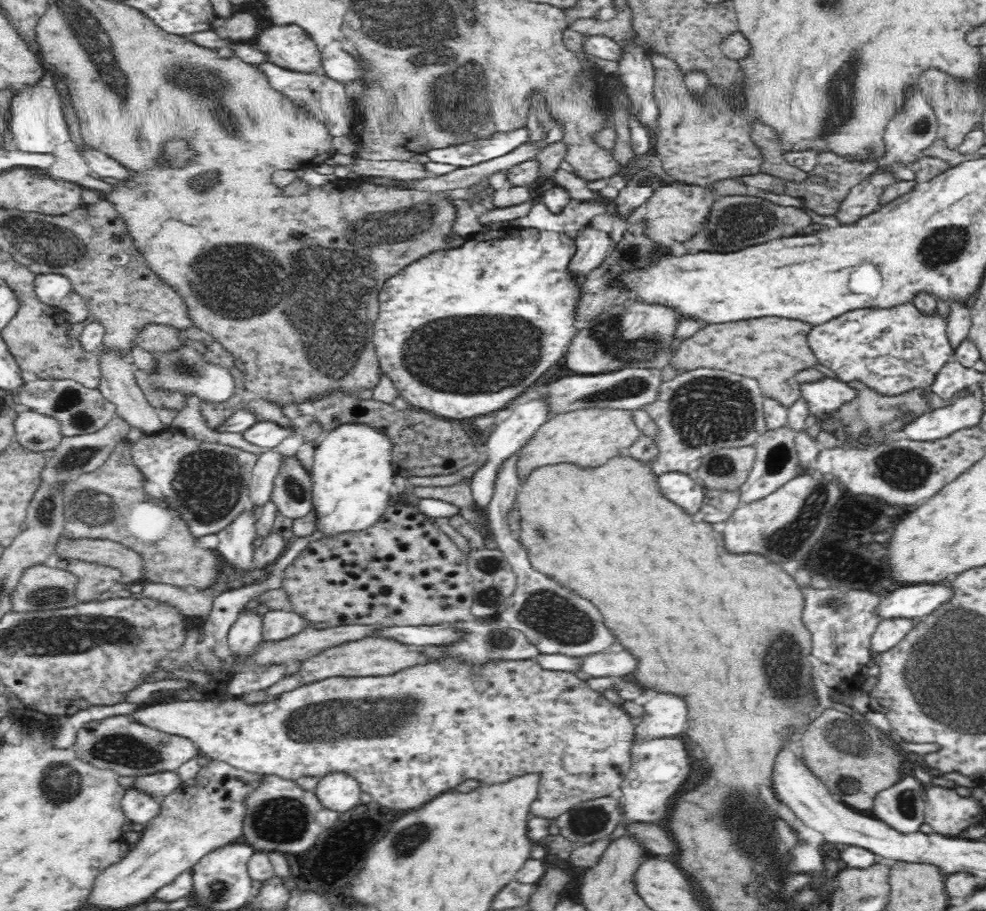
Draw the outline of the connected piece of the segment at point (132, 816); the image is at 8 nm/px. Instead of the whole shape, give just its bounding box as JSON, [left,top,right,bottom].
[121,788,161,825]

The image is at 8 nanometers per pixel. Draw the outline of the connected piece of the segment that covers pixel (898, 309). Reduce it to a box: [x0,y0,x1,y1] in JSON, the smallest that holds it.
[807,303,954,396]

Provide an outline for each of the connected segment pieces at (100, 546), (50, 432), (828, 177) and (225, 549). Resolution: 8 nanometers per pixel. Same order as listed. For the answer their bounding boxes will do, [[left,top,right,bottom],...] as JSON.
[[54,536,142,587],[14,409,63,451],[784,151,876,216],[218,510,257,572]]

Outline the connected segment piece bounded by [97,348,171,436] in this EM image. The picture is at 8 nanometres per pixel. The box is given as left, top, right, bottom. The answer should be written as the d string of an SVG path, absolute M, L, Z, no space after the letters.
M99 350L97 355L100 358L101 378L100 388L101 394L116 405L116 415L120 419L126 421L131 427L137 428L143 434L148 435L161 435L164 431L170 430L170 424L164 424L158 416L157 409L150 405L146 396L142 393L136 383L134 371L136 366L128 359L122 357L118 351Z

